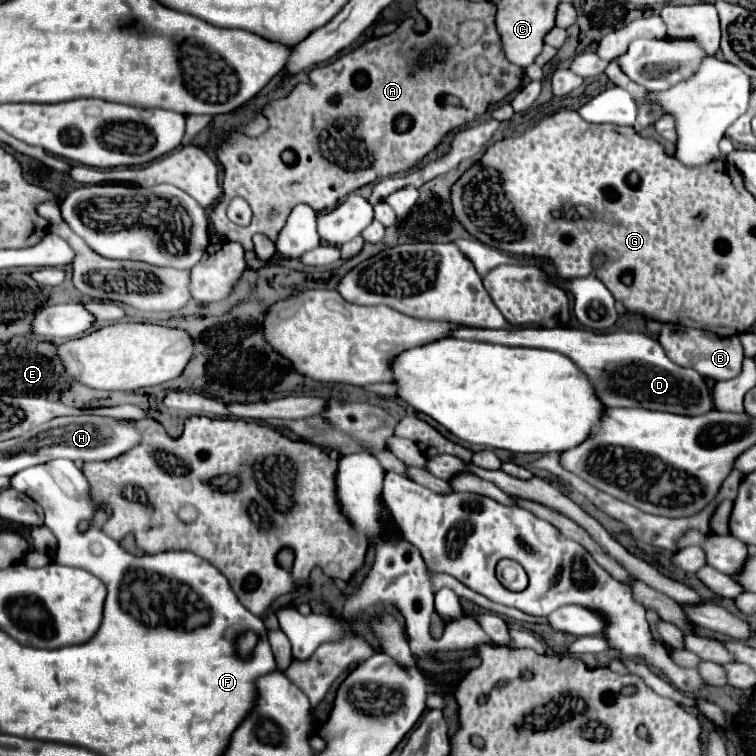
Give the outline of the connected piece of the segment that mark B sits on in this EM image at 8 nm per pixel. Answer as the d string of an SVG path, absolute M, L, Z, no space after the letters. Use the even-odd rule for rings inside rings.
M663 325L661 335L659 335L659 343L663 345L667 357L683 367L691 367L695 369L699 375L715 379L715 381L725 381L725 379L733 379L741 373L741 363L743 363L743 347L739 343L737 335L731 337L717 337L709 331L701 331L701 329L685 329L685 327L677 327L677 325Z

